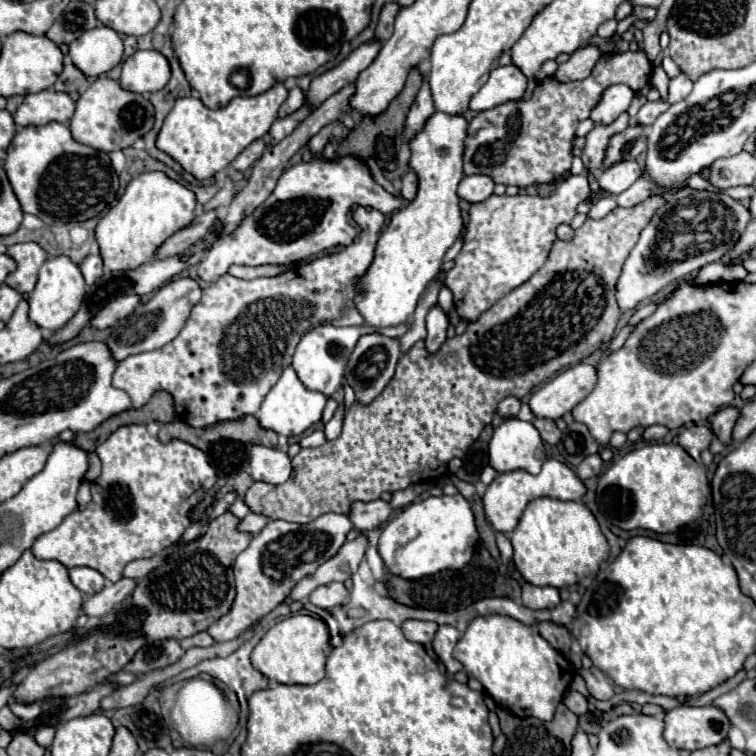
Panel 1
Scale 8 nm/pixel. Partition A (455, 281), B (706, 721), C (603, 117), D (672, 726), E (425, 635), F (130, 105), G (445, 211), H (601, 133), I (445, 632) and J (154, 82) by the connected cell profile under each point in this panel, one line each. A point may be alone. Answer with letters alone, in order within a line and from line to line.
A
B D
C
E
F
G
H
I
J

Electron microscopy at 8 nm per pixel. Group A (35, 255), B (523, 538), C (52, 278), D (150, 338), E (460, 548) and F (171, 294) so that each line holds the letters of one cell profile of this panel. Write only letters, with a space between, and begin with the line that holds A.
A
B
C
D F
E

